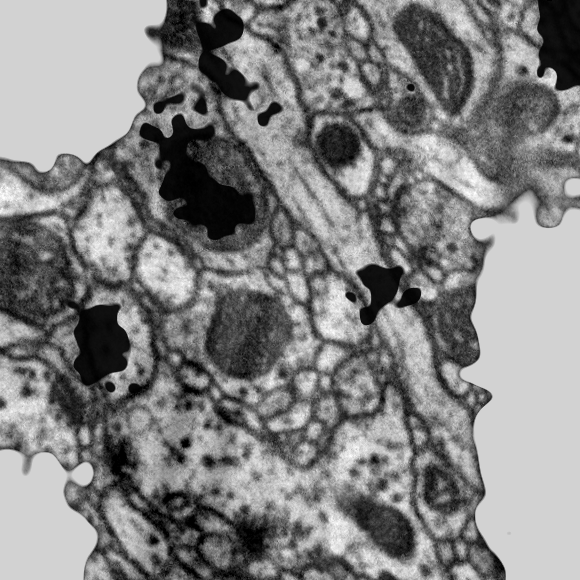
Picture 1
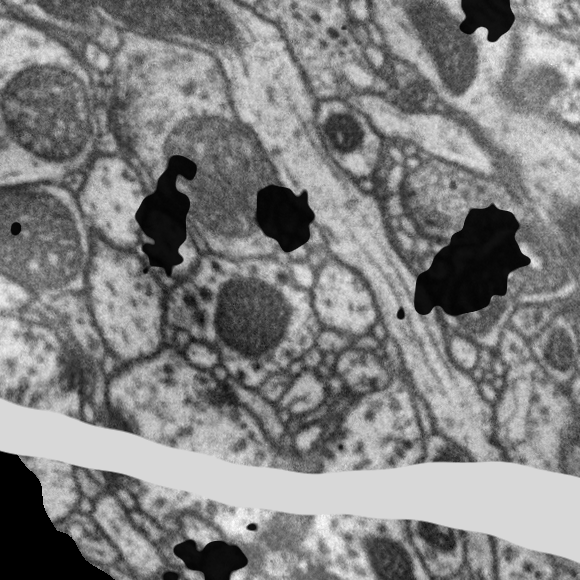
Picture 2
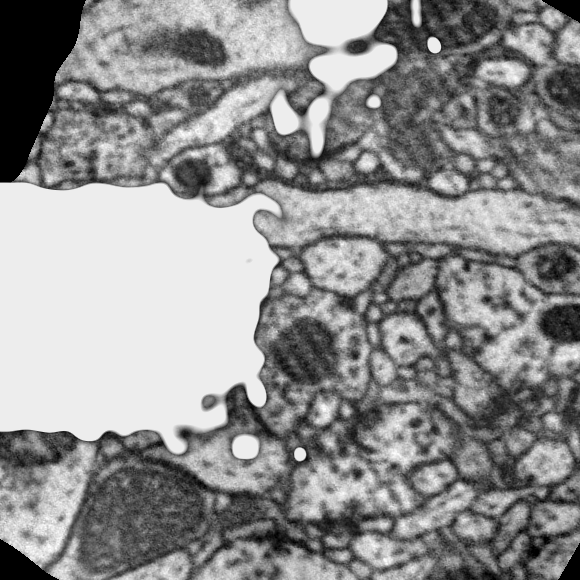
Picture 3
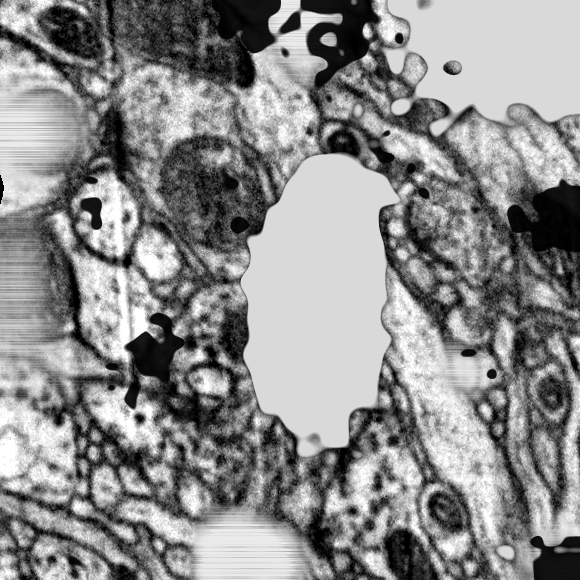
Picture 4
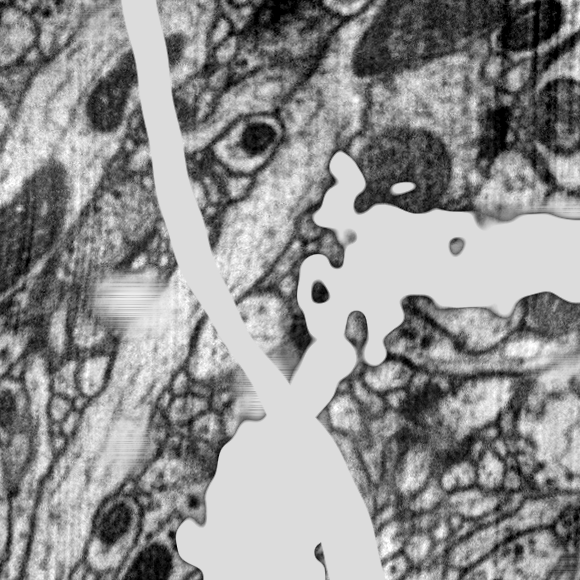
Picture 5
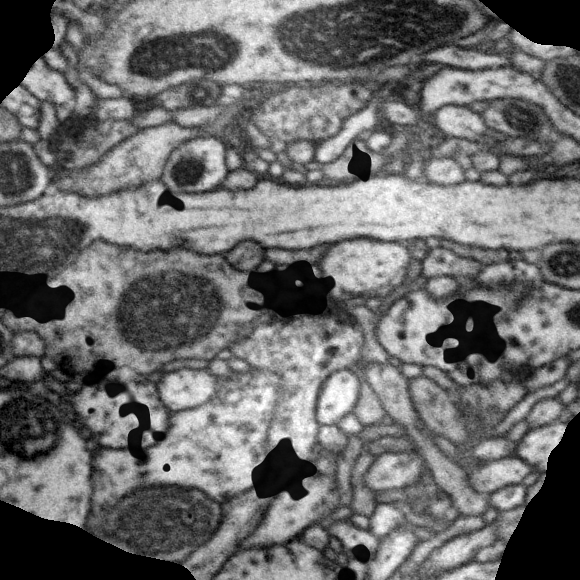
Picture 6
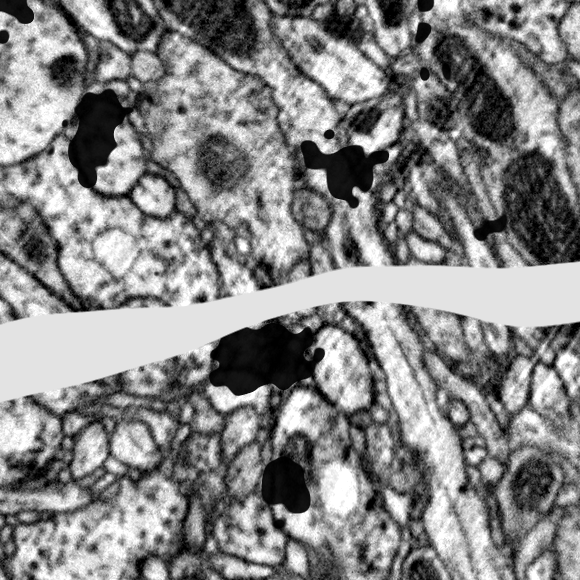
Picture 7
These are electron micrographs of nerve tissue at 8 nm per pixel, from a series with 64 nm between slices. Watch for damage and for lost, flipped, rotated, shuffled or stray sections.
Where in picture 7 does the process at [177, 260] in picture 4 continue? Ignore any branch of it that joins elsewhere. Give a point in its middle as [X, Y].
[156, 199]

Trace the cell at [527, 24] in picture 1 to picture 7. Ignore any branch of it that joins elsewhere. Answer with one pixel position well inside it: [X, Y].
[579, 28]

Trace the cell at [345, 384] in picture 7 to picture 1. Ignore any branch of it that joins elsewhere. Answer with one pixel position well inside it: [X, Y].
[339, 315]

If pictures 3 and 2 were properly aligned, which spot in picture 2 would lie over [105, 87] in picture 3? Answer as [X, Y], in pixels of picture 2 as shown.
[375, 14]

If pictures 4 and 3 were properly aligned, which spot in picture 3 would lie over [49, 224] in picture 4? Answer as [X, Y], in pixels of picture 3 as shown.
[112, 465]

